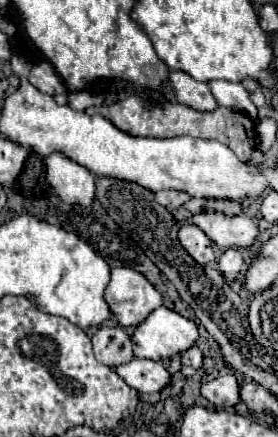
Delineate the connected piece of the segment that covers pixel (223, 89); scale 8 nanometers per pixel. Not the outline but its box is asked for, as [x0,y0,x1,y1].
[208,80,258,120]

